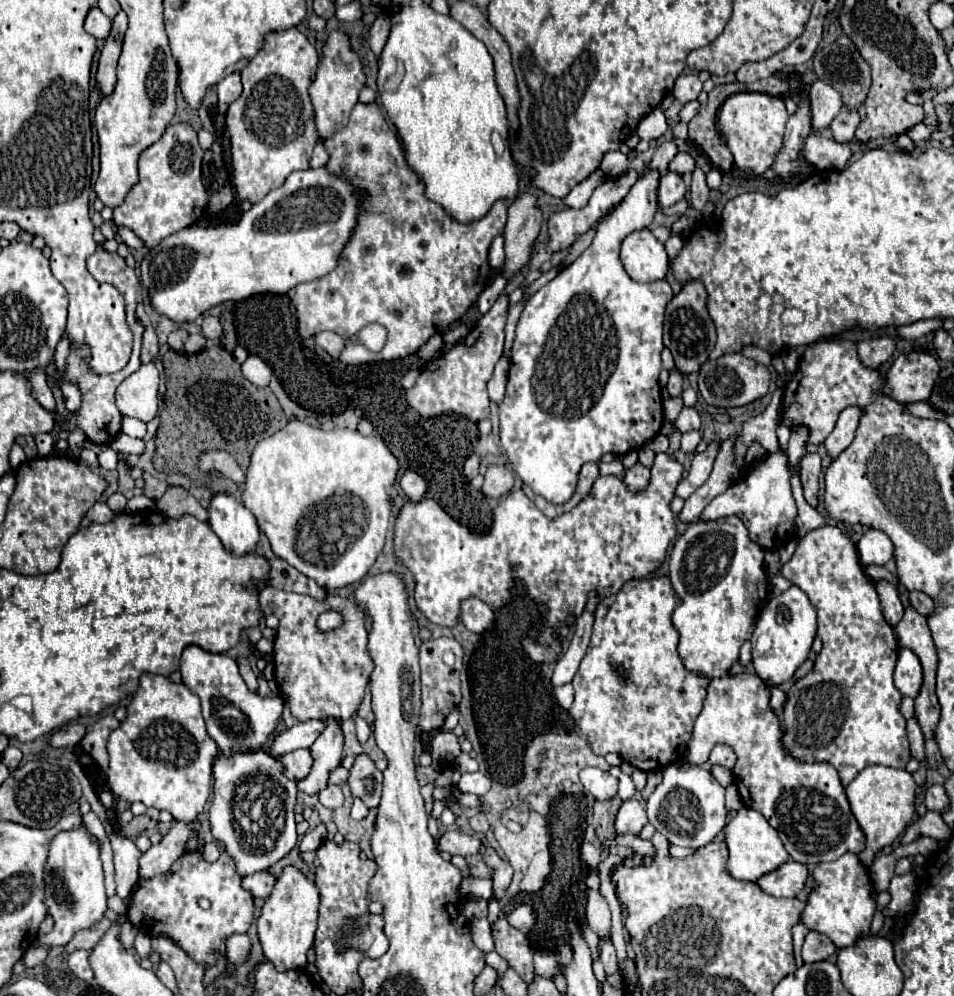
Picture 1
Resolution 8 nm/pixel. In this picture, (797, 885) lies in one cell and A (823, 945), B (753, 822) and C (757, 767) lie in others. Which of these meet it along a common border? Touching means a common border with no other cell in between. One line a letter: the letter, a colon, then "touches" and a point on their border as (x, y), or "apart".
A: apart
B: touches (774, 870)
C: touches (801, 862)

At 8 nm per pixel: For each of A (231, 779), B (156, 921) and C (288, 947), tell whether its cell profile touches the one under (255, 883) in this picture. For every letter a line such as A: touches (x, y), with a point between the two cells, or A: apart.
A: touches (255, 873)
B: touches (245, 889)
C: touches (271, 888)

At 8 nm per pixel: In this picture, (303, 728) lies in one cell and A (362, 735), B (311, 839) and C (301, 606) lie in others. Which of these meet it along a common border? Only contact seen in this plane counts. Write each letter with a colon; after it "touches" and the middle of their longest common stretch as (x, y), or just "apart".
A: apart
B: apart
C: touches (310, 719)

